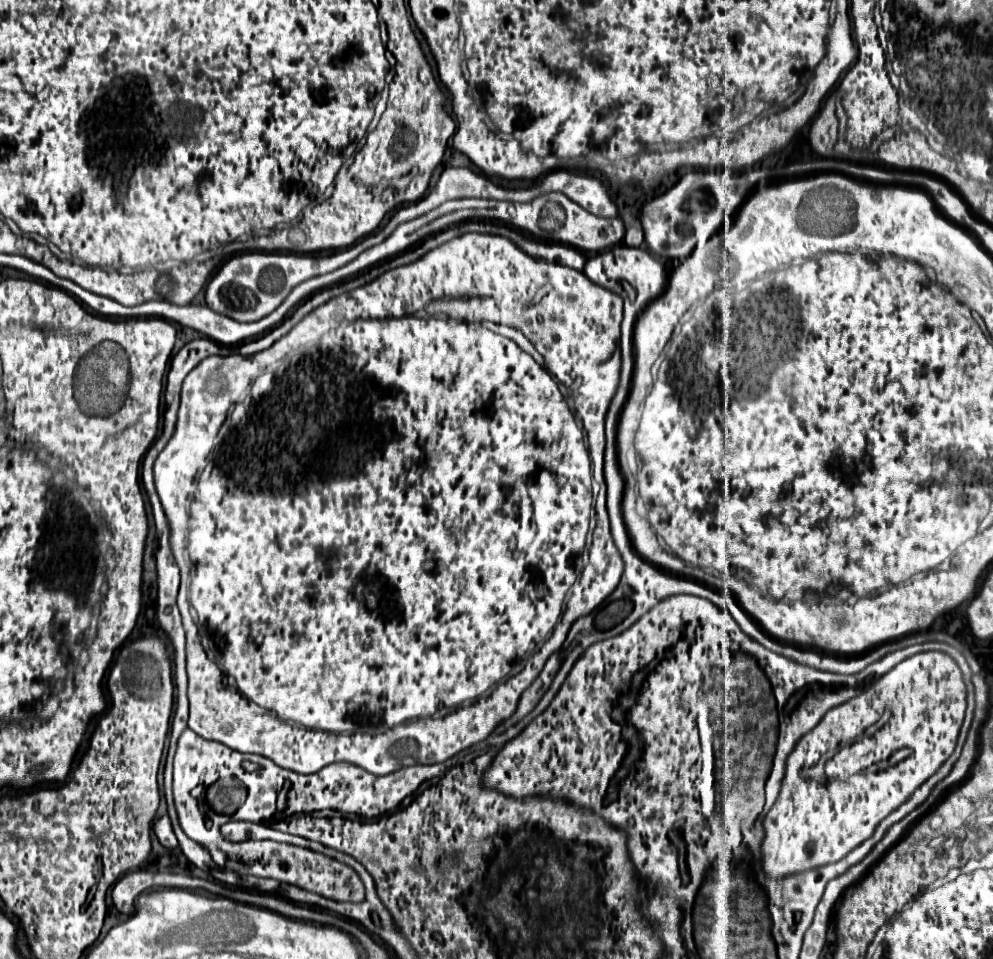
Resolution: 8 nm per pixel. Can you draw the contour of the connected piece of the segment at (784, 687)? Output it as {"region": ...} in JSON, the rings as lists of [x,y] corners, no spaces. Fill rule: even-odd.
{"region":[[[732,618],[728,620],[728,628],[726,628],[726,624],[720,628],[720,638],[726,638],[726,640],[724,640],[724,642],[720,642],[720,640],[710,642],[710,640],[714,640],[714,638],[704,638],[704,640],[708,640],[708,642],[706,642],[706,648],[704,648],[706,654],[708,654],[708,660],[724,660],[724,658],[728,658],[730,654],[740,652],[740,650],[746,652],[746,654],[752,654],[752,656],[758,660],[760,668],[764,668],[764,672],[766,672],[766,676],[768,676],[768,680],[770,680],[770,684],[772,684],[774,696],[776,696],[776,700],[778,700],[780,736],[782,736],[782,738],[778,738],[776,760],[774,760],[770,778],[768,778],[768,782],[766,782],[766,806],[764,806],[764,812],[768,812],[768,810],[774,806],[774,802],[776,802],[776,798],[778,798],[778,794],[780,794],[780,786],[782,786],[784,772],[786,772],[786,760],[788,760],[790,752],[794,750],[794,746],[798,744],[798,740],[800,740],[806,732],[810,732],[810,730],[822,720],[822,716],[824,716],[830,708],[840,706],[840,704],[844,704],[846,700],[858,696],[868,684],[872,684],[872,682],[878,680],[880,676],[884,676],[888,670],[892,670],[898,662],[906,660],[908,656],[918,654],[918,652],[924,652],[924,650],[940,650],[940,652],[950,654],[950,656],[956,660],[956,664],[960,666],[962,676],[964,676],[964,682],[966,682],[966,686],[968,686],[968,692],[972,694],[970,668],[968,668],[964,656],[962,656],[956,648],[952,648],[952,646],[948,646],[948,644],[944,644],[944,642],[914,644],[914,646],[908,646],[908,648],[902,648],[902,650],[896,650],[896,652],[886,654],[886,656],[880,658],[878,662],[874,662],[874,664],[870,664],[868,668],[864,668],[864,672],[858,672],[858,674],[852,674],[852,676],[842,676],[842,674],[832,674],[832,672],[820,672],[820,670],[816,670],[816,668],[808,668],[806,664],[796,664],[794,660],[788,660],[786,656],[780,656],[780,654],[776,654],[776,652],[770,652],[770,650],[764,648],[762,644],[756,644],[750,636],[744,636],[744,632],[740,632],[738,624],[734,624]]]}

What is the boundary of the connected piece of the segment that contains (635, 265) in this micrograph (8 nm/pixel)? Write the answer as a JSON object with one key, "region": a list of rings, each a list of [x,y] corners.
{"region":[[[614,246],[606,252],[600,252],[592,258],[588,258],[586,266],[584,266],[584,274],[598,286],[604,286],[616,294],[620,294],[624,298],[624,320],[622,320],[622,328],[634,328],[636,318],[640,316],[640,312],[644,312],[644,308],[656,300],[664,288],[666,288],[666,274],[664,274],[664,266],[660,264],[660,260],[644,250],[644,248],[630,248],[630,246]]]}

